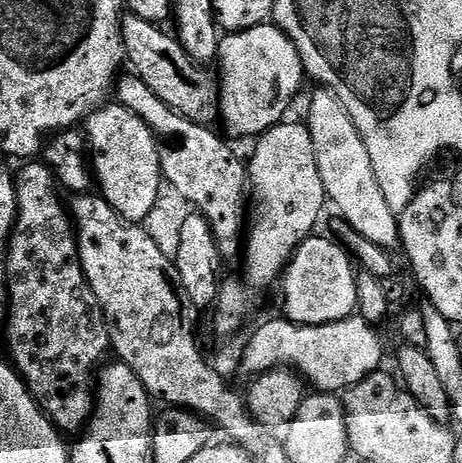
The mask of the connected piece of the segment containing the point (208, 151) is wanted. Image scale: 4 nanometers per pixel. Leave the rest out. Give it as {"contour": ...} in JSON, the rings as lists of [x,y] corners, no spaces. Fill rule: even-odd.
{"contour":[[[122,76],[116,82],[116,100],[125,109],[139,115],[157,136],[164,180],[173,183],[192,208],[209,221],[222,258],[229,259],[236,253],[238,256],[247,225],[247,198],[251,193],[249,171],[243,157],[241,161],[240,155],[220,132],[212,133],[214,130],[210,126],[200,125],[198,121],[176,113],[163,103],[163,99],[159,99],[159,95],[155,95],[155,91],[151,91],[151,87],[147,87],[147,83],[143,83],[141,77],[128,76]]]}

